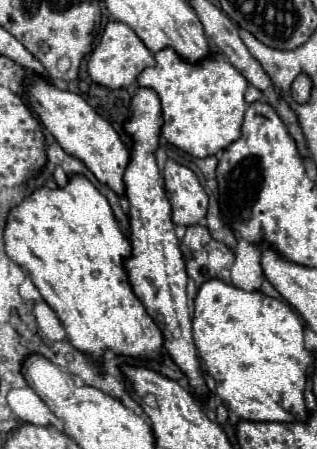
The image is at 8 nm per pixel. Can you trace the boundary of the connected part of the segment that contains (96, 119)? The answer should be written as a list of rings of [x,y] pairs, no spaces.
[[[30,76],[26,80],[26,94],[30,98],[32,108],[38,112],[42,124],[52,132],[62,150],[82,160],[100,182],[104,182],[122,198],[126,192],[122,176],[130,162],[130,152],[122,142],[120,134],[112,128],[112,124],[106,118],[102,118],[82,96],[68,90],[60,90],[42,78]]]

